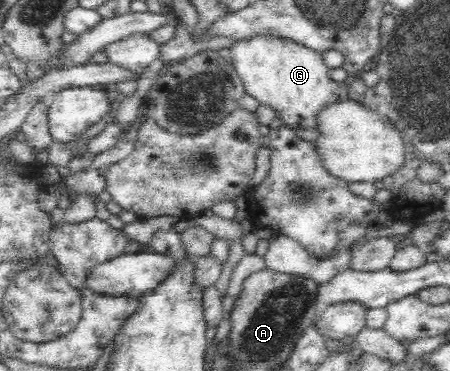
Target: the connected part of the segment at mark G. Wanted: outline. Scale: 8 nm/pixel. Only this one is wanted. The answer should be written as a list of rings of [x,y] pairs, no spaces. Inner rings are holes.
[[[273,33],[254,34],[234,41],[230,47],[231,62],[243,81],[245,90],[257,97],[259,104],[270,106],[285,127],[315,129],[315,115],[325,106],[349,99],[348,84],[332,80],[318,51]]]

